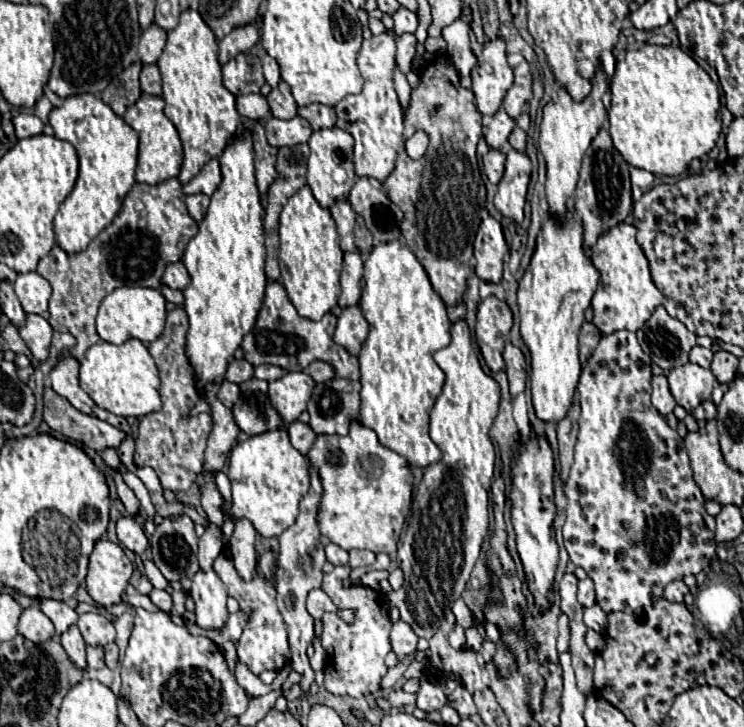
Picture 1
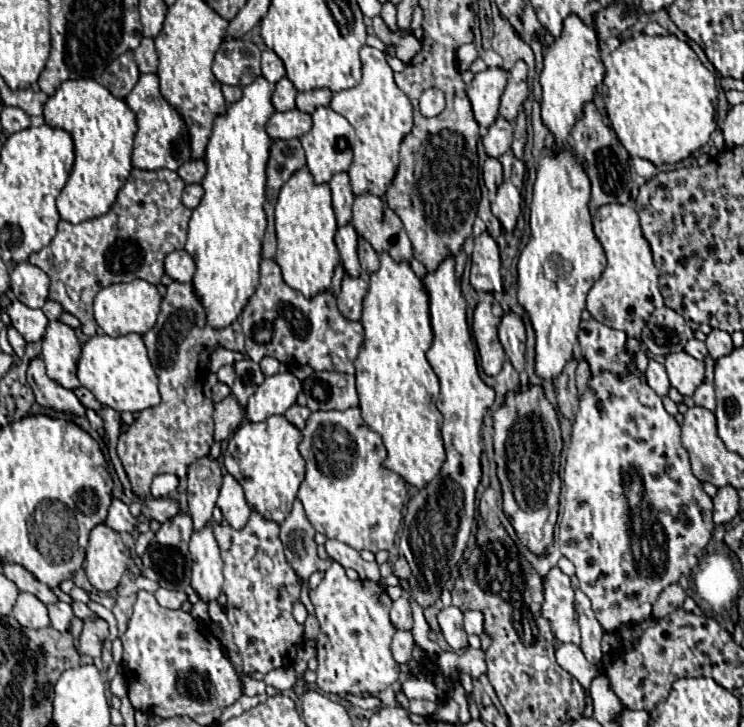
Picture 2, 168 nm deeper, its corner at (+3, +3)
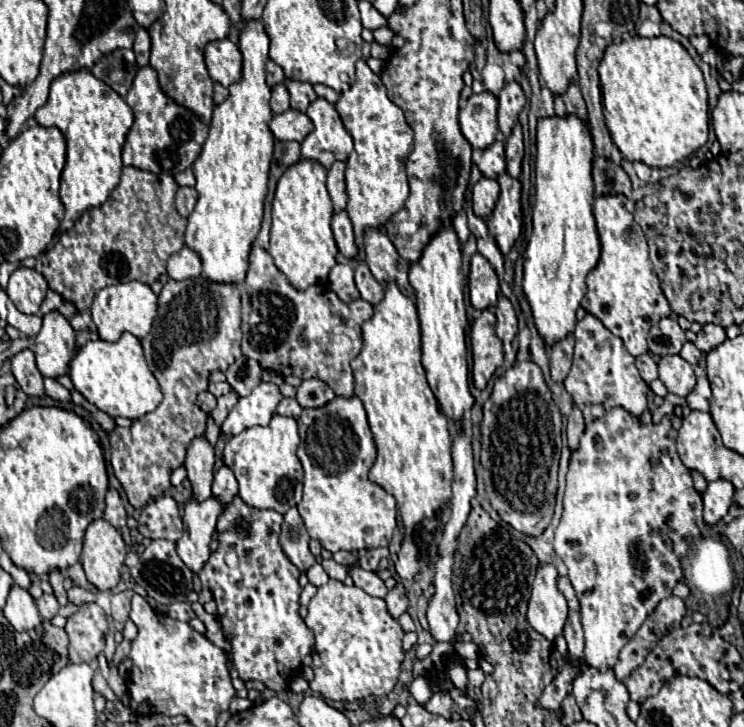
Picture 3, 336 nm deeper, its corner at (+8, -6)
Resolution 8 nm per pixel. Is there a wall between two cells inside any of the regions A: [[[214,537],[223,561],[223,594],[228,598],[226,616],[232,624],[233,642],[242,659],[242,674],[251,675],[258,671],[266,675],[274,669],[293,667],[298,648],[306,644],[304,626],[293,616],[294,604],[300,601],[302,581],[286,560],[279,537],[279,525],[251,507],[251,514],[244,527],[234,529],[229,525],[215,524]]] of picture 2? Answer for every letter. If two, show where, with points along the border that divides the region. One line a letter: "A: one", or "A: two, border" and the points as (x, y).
A: one

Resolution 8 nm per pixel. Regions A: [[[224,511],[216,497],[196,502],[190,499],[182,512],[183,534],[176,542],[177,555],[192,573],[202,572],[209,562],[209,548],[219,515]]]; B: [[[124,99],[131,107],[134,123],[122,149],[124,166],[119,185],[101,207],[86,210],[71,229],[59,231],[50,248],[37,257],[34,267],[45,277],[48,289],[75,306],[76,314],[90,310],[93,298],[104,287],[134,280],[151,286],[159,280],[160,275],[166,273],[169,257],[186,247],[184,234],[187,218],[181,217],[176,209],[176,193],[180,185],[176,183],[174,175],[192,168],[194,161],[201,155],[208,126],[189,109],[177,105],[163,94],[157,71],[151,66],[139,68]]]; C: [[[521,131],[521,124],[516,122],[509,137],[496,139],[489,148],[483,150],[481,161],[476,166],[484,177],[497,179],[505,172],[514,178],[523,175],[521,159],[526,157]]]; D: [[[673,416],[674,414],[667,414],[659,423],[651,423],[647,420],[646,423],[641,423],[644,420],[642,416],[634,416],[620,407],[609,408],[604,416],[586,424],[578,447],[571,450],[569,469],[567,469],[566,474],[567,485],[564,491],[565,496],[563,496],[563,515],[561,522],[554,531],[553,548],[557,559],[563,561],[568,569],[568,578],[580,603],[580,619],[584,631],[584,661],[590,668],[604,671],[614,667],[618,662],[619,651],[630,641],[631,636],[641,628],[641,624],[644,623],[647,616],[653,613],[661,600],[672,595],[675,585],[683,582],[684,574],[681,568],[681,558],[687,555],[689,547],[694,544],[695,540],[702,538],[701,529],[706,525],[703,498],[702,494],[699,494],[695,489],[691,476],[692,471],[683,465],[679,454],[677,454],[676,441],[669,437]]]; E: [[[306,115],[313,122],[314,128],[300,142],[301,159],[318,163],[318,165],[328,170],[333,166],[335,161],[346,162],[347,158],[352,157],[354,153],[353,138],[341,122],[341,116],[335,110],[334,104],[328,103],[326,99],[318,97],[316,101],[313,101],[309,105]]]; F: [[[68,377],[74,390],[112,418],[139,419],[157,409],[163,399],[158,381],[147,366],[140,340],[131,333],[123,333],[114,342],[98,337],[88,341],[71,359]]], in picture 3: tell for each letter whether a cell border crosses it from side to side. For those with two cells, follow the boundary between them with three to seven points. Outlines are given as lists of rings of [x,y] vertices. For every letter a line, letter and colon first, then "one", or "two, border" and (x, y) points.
A: one
B: two, border (123, 166), (134, 166), (142, 170), (155, 173), (163, 172), (173, 176)
C: two, border (504, 139), (505, 155), (506, 171)
D: one
E: one
F: one

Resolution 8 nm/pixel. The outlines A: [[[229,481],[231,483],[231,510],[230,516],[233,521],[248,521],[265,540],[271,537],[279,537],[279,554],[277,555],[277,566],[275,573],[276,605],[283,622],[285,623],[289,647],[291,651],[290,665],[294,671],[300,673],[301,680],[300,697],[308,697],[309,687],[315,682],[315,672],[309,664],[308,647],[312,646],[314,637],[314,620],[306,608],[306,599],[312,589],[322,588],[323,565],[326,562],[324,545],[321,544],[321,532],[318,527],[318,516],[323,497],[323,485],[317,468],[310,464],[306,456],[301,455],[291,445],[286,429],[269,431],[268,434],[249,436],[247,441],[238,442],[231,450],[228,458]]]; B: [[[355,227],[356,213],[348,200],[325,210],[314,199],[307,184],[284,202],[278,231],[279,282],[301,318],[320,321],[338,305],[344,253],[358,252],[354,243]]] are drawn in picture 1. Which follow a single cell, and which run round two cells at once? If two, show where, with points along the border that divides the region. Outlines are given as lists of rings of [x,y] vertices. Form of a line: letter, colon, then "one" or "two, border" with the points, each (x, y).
A: two, border (309, 463), (307, 468), (309, 486), (299, 501), (298, 514), (292, 524), (278, 536)
B: two, border (330, 210), (329, 214), (335, 225), (339, 247), (344, 252)

